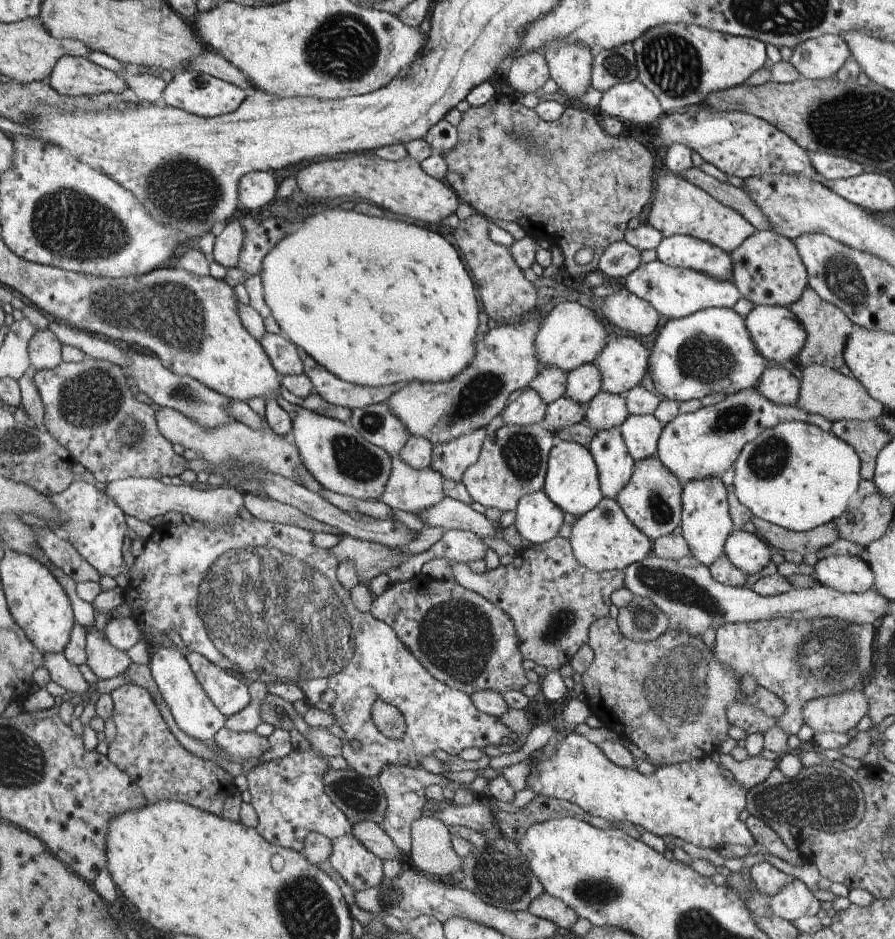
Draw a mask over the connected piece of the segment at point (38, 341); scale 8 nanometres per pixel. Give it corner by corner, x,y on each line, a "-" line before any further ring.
38,330
29,344
32,371
57,368
62,362
62,344
52,330

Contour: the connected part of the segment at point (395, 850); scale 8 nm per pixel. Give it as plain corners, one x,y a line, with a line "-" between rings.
362,821
353,824
351,834
354,834
369,852
382,860
398,860
401,857
401,849
394,844
389,834
374,822

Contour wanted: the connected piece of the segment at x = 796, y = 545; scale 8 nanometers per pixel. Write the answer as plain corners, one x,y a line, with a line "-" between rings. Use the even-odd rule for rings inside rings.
753,516
752,523
756,527
755,534
771,547
776,547
784,551
799,552
803,557
808,554
815,554
839,540
838,532
834,528
833,522
828,522
807,532
790,531

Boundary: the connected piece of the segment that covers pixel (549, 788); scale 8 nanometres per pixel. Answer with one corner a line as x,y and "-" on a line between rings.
576,732
570,733
565,738
562,738
558,745
556,746
556,752
548,758
548,756
542,755
542,750
536,752
531,760
535,758
536,765
531,766
530,774
528,774
528,784
527,788
534,791
539,796
548,796
548,798
563,799
572,804
580,806
581,810
584,810
587,814
590,814
592,817
600,817
608,822
624,822
627,820
635,826
641,826
646,832
655,834
656,836
664,838
664,836
672,836
673,839
680,838
686,843
691,843
698,848
710,848
715,850
720,850
726,845
740,845
747,848
752,847
755,844
755,839
751,836
751,833
748,831
745,822
742,822
738,816
740,813
745,810
746,806
746,796
747,791
744,786
740,786
738,782
734,779
730,781
723,774
723,767
720,764
716,764
708,754
705,758
691,759
690,761
681,761
680,763
675,763
672,765
666,765
663,767
658,767
652,774
642,774
637,769
634,768
625,768
622,766
617,766
613,764
604,754
602,750
598,748
598,745
594,745
589,742
584,736
577,734

